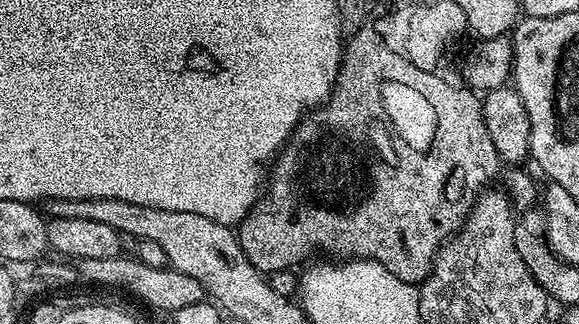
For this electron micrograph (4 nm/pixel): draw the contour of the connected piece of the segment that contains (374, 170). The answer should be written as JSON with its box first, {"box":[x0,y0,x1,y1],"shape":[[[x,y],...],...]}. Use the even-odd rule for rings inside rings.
{"box":[238,26,502,286],"shape":[[[372,26],[361,28],[360,31],[355,32],[347,43],[343,45],[340,58],[340,72],[336,76],[336,83],[333,87],[332,95],[329,96],[323,104],[311,109],[311,111],[305,115],[304,119],[296,125],[296,129],[292,132],[288,143],[284,145],[282,151],[275,157],[274,163],[271,165],[270,175],[266,180],[266,191],[238,225],[239,242],[243,246],[245,254],[248,256],[248,261],[252,263],[259,272],[267,274],[277,272],[283,268],[295,269],[297,267],[296,264],[301,263],[300,265],[303,265],[305,262],[311,261],[313,259],[311,256],[314,255],[315,252],[324,251],[329,252],[329,254],[332,255],[329,257],[332,258],[373,260],[382,266],[386,266],[386,270],[390,270],[390,274],[394,274],[394,278],[402,278],[402,282],[410,282],[411,284],[419,286],[423,284],[424,279],[430,274],[432,263],[436,260],[436,255],[439,254],[440,247],[444,245],[446,240],[451,240],[452,237],[459,232],[460,227],[464,224],[465,218],[468,217],[470,210],[474,206],[476,197],[485,191],[485,189],[491,185],[488,183],[499,174],[500,168],[502,169],[502,161],[498,150],[494,150],[494,142],[490,142],[490,130],[486,130],[484,105],[481,97],[467,86],[455,88],[454,84],[447,79],[442,81],[442,92],[444,92],[446,110],[444,110],[444,108],[438,110],[438,106],[434,106],[434,104],[424,96],[422,90],[418,90],[416,86],[410,86],[410,110],[404,114],[404,120],[406,120],[404,130],[392,132],[392,130],[386,128],[386,126],[374,124],[374,122],[372,122],[372,116],[390,116],[390,114],[370,114],[368,106],[358,108],[358,120],[356,120],[356,124],[354,124],[354,126],[348,126],[348,124],[350,124],[350,122],[348,122],[350,108],[348,108],[346,102],[370,102],[370,100],[376,100],[376,90],[378,90],[378,86],[376,86],[376,62],[378,62],[378,66],[382,68],[382,62],[388,62],[388,60],[394,62],[394,54],[394,50],[387,48],[377,32],[377,29]],[[440,114],[442,114],[442,120],[444,120],[444,114],[448,116],[446,122],[450,120],[450,126],[442,126]]]}

